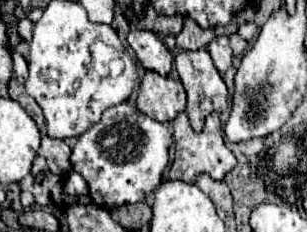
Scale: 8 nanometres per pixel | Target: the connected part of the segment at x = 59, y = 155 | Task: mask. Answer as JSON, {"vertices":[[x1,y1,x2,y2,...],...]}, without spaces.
{"vertices":[[43,136,39,156,43,156,47,160,51,172,55,172,59,176,67,176,71,172,71,162,69,162,71,148,63,140,51,140,51,138]]}

